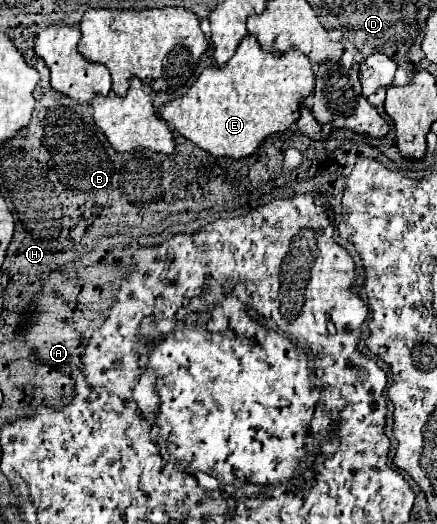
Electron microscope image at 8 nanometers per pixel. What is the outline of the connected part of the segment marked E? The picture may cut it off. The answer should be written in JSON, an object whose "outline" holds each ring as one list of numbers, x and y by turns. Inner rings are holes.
{"outline":[[248,34,226,66,206,66,186,94,162,104,158,114,212,156,242,158,252,154,270,134,288,130,298,120,298,108,312,88,314,70,302,52,288,48,276,56,276,52,262,50,260,42]]}

